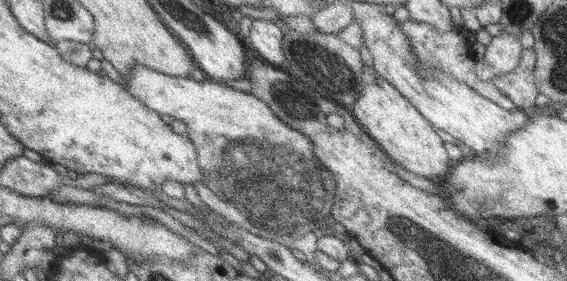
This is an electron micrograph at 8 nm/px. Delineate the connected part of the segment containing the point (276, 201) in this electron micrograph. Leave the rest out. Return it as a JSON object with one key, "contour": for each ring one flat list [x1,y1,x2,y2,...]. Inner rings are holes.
{"contour":[[134,65,134,67,131,67,126,72,124,77,121,77,125,80,125,92,129,93,131,98,141,101,140,103,142,103,142,105,145,105,147,109,151,109,151,111,157,113,159,116,167,115,172,117,175,121,181,121,185,125,186,135,189,140,191,140,196,153,196,162,199,166,199,170,201,170,203,185,205,185,218,199,221,199,221,201,227,204,233,204,235,209,239,210,255,228,259,228,259,230,263,230,263,232,273,232,277,237,288,236,288,239,283,239,282,241,291,242,297,240,297,238,305,232,318,231,318,229,315,229,315,225,321,221,317,221,317,219,330,216,329,210,331,210,332,195,334,195,335,191,335,185,331,180,331,175,327,173,327,169,323,169,323,167,319,165,319,161,314,160,309,139,305,138,301,133,287,128,287,125,284,125,278,118,275,118,275,115,271,113,267,105,264,105,263,101,258,101,250,94,235,91,229,87,225,87,223,84,217,84,210,80,199,82,187,80,183,77,169,77,161,73,156,73,151,69,146,69,146,67,142,67,141,65]]}

